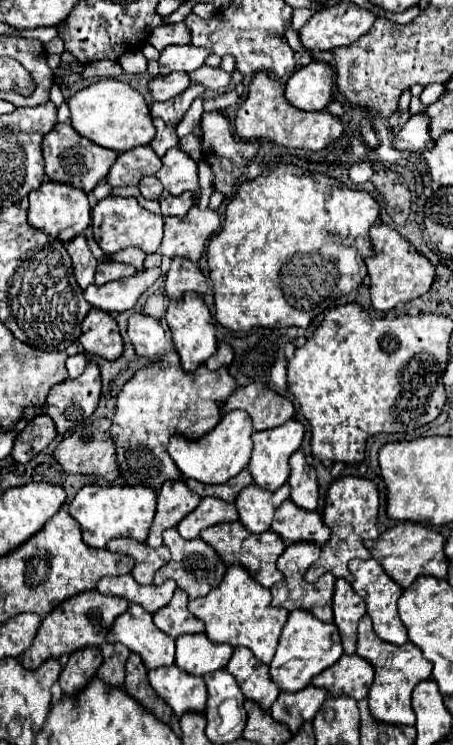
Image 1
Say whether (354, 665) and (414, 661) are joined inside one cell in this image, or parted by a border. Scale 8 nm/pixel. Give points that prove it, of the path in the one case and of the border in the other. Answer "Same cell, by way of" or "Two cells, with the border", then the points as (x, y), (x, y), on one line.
Two cells, with the border (355, 653), (359, 654), (362, 658), (368, 660), (368, 662), (372, 664), (375, 670), (374, 681), (372, 687), (370, 688), (367, 699)

